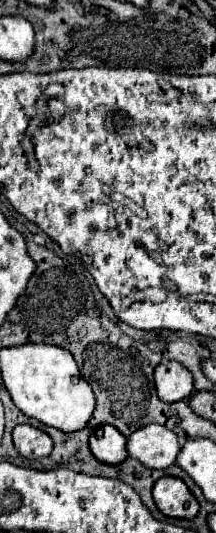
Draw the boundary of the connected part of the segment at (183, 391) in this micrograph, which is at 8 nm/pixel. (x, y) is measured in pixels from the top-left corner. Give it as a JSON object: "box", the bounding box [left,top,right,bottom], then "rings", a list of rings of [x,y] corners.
{"box":[153,361,193,401],"rings":[[[177,361],[159,363],[153,375],[155,375],[155,389],[161,401],[181,401],[189,397],[193,391],[191,373]]]}

